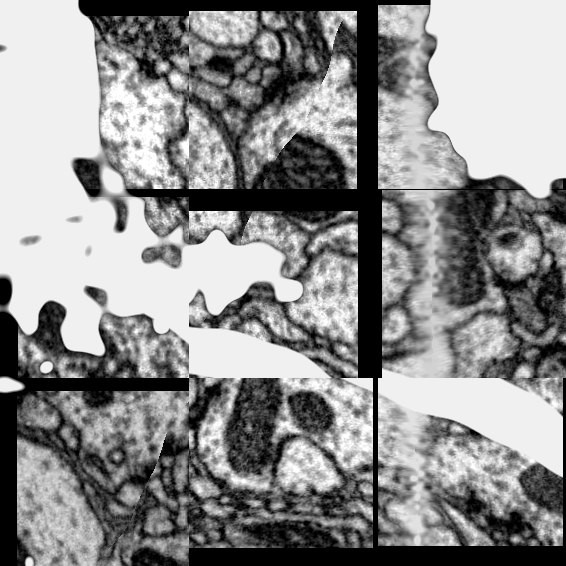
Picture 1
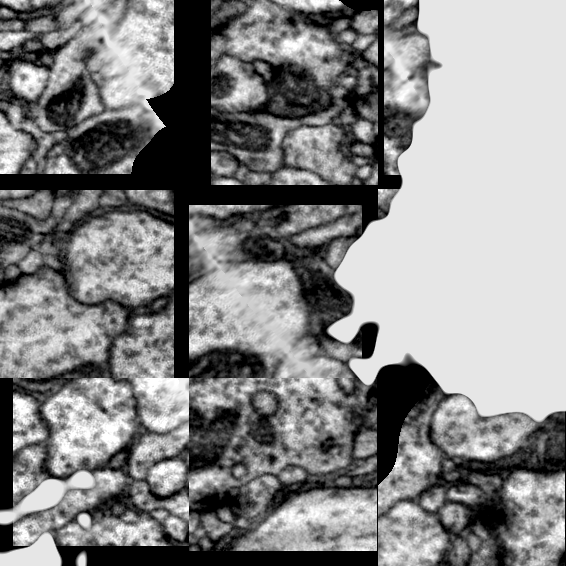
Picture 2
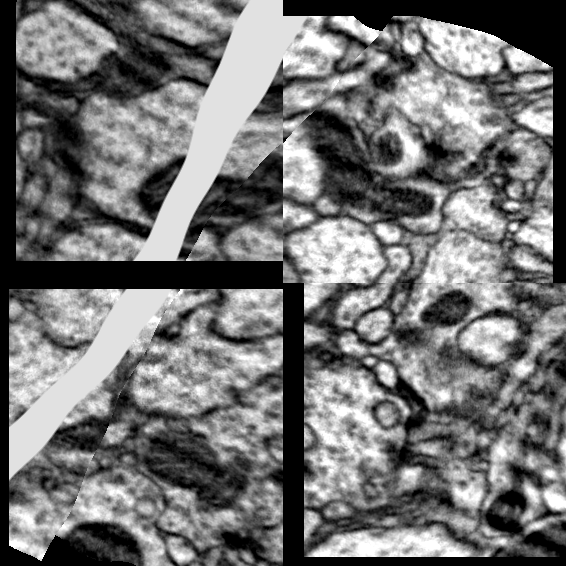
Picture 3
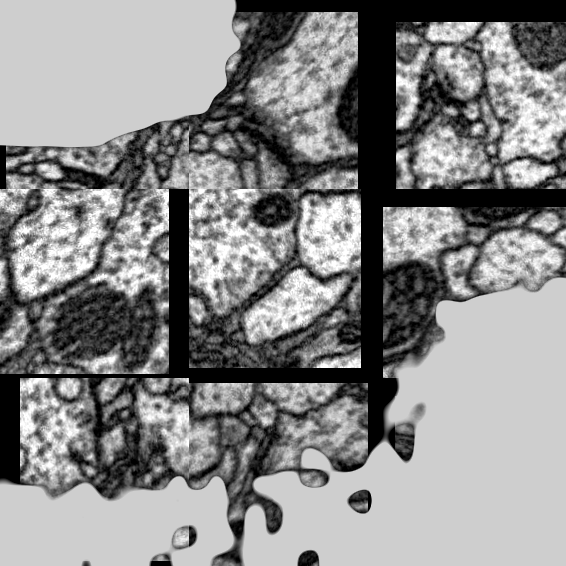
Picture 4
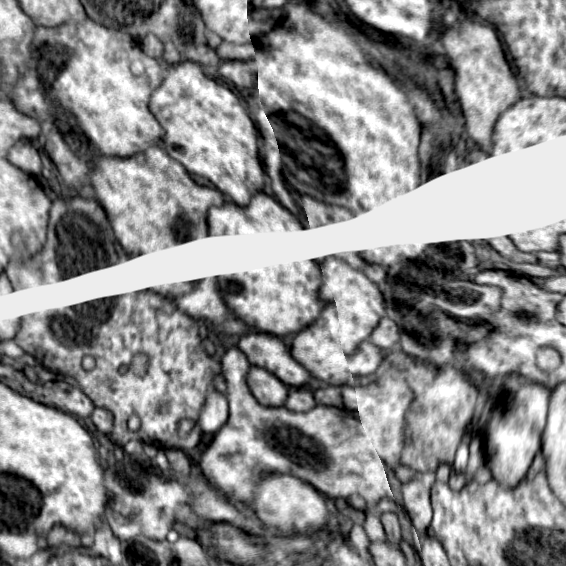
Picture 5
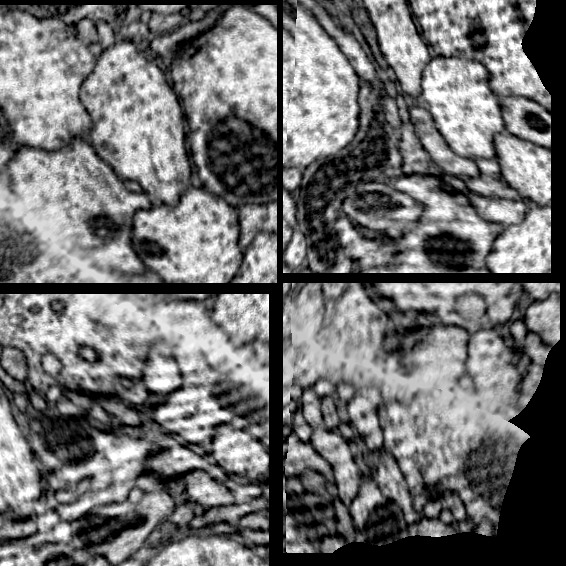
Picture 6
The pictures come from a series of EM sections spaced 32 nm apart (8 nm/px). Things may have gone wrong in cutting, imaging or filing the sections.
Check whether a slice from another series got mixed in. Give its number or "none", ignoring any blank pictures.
none

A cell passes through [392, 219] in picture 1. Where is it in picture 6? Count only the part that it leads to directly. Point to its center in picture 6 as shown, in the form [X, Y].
[252, 221]

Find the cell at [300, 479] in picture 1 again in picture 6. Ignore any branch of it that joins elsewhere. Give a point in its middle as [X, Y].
[237, 452]

